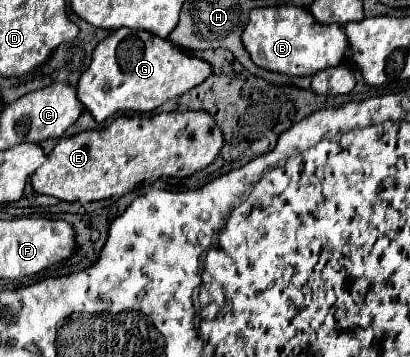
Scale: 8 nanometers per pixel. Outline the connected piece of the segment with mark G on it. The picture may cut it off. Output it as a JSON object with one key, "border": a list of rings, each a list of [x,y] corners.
{"border":[[[120,28],[96,46],[88,72],[80,78],[78,100],[102,122],[116,112],[152,112],[168,100],[200,86],[212,74],[212,66],[188,54],[170,40],[162,40],[152,32]]]}

